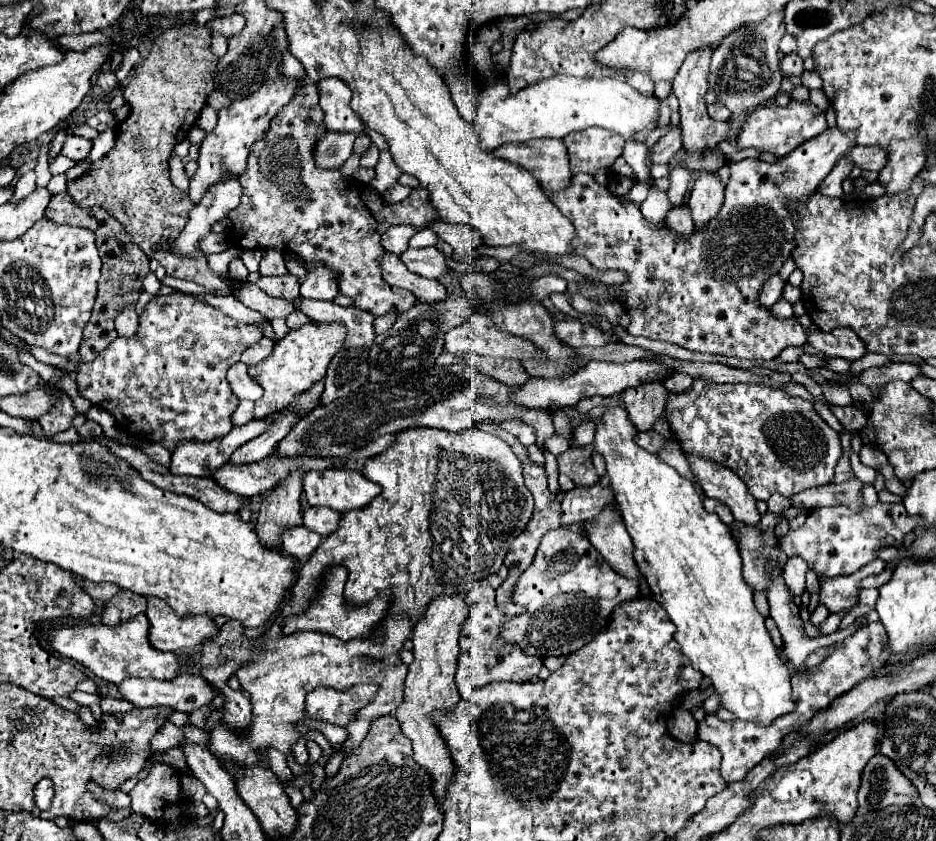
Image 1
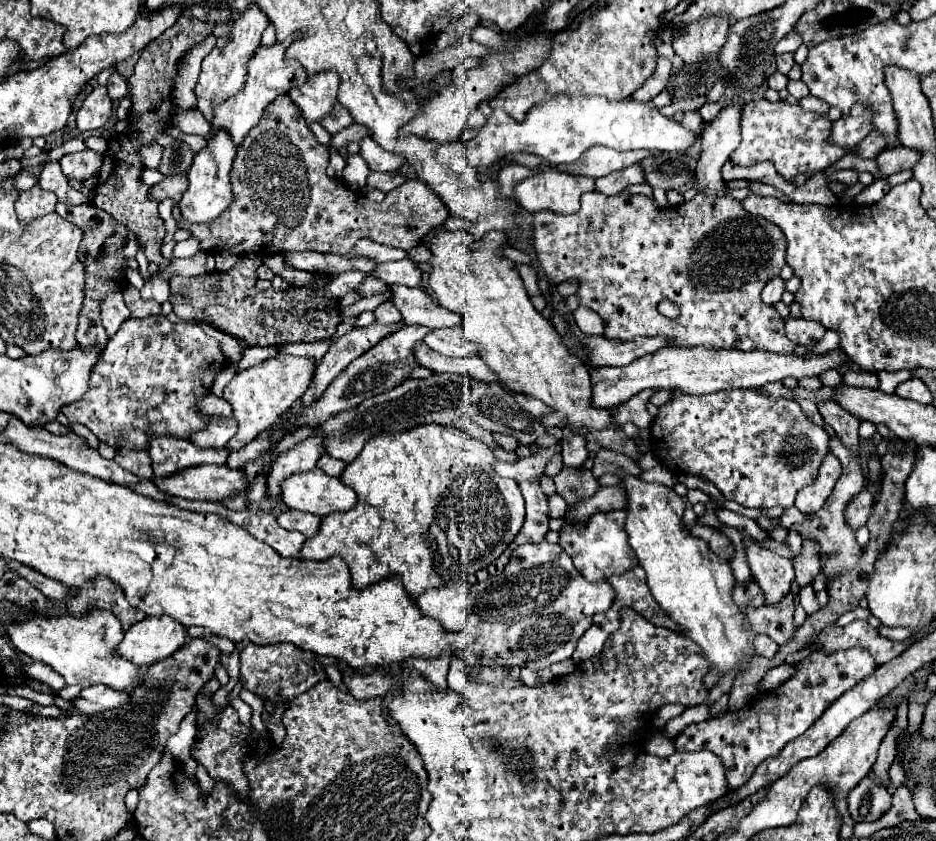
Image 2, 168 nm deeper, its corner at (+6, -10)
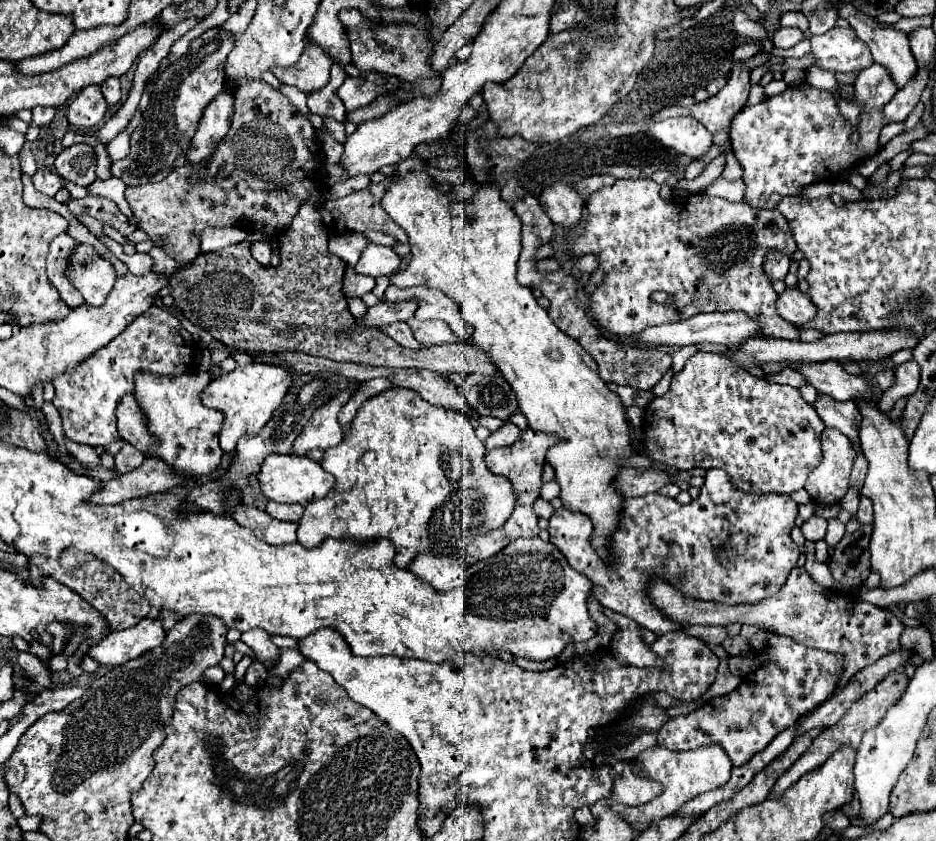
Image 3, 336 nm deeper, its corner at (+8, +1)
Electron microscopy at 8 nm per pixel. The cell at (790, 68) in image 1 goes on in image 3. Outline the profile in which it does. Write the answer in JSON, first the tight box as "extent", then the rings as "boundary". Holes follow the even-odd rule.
{"extent":[773,27,803,49],"boundary":[[[781,27],[773,37],[775,47],[779,47],[779,49],[789,49],[789,47],[797,45],[801,39],[803,39],[803,31],[797,27]]]}

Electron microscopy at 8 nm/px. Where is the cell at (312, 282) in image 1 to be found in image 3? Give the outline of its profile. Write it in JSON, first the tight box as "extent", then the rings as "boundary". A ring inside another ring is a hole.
{"extent":[355,243,401,277],"boundary":[[[371,243],[361,251],[355,271],[363,275],[371,275],[371,277],[391,275],[399,271],[399,263],[401,263],[401,257],[391,247]]]}

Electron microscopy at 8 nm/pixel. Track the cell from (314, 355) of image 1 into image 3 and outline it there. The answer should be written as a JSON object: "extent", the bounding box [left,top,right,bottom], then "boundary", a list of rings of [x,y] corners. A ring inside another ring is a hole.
{"extent":[201,363,293,453],"boundary":[[[251,363],[247,367],[237,367],[231,373],[221,375],[219,379],[213,379],[205,387],[205,391],[201,393],[201,403],[225,415],[221,427],[221,449],[225,453],[233,453],[237,441],[243,435],[255,435],[257,431],[261,431],[261,427],[271,419],[273,411],[279,407],[281,399],[285,397],[291,379],[293,377],[283,367],[267,365],[267,363]]]}

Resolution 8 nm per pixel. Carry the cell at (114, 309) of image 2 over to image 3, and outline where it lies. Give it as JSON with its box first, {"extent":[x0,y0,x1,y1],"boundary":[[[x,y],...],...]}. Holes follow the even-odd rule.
{"extent":[65,243,117,307],"boundary":[[[77,243],[77,249],[69,255],[65,275],[71,285],[81,291],[83,299],[95,307],[105,301],[117,277],[113,263],[101,257],[93,245],[85,243]]]}

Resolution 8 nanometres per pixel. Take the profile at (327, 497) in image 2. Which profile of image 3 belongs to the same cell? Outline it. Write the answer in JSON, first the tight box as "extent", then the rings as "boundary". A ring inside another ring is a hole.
{"extent":[257,455,333,503],"boundary":[[[269,455],[263,465],[261,471],[257,473],[257,481],[261,487],[261,493],[269,499],[269,501],[277,501],[277,503],[309,503],[313,499],[321,499],[323,495],[327,495],[333,489],[333,475],[329,475],[319,463],[311,461],[305,455]]]}

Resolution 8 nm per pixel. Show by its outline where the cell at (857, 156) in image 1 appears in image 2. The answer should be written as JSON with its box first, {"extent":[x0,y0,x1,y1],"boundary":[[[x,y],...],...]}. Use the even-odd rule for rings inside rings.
{"extent":[875,146,919,178],"boundary":[[[895,146],[891,150],[883,150],[875,158],[877,168],[883,178],[889,178],[891,174],[901,172],[901,170],[909,170],[917,160],[919,160],[919,154],[913,150],[907,150],[905,146]]]}

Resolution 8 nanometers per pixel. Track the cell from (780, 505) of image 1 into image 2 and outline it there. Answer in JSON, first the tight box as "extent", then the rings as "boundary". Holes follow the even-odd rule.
{"extent":[779,506,805,528],"boundary":[[[795,506],[787,508],[787,510],[783,512],[783,516],[779,518],[779,522],[781,522],[783,528],[789,528],[791,524],[799,524],[799,522],[803,522],[803,520],[805,520],[805,514],[799,512]]]}

